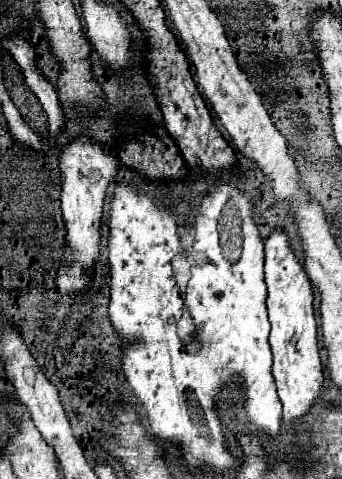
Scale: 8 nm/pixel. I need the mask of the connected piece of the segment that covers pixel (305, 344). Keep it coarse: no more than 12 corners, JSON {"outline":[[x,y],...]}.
{"outline":[[289,237],[265,241],[273,377],[283,421],[323,387],[313,285]]}

